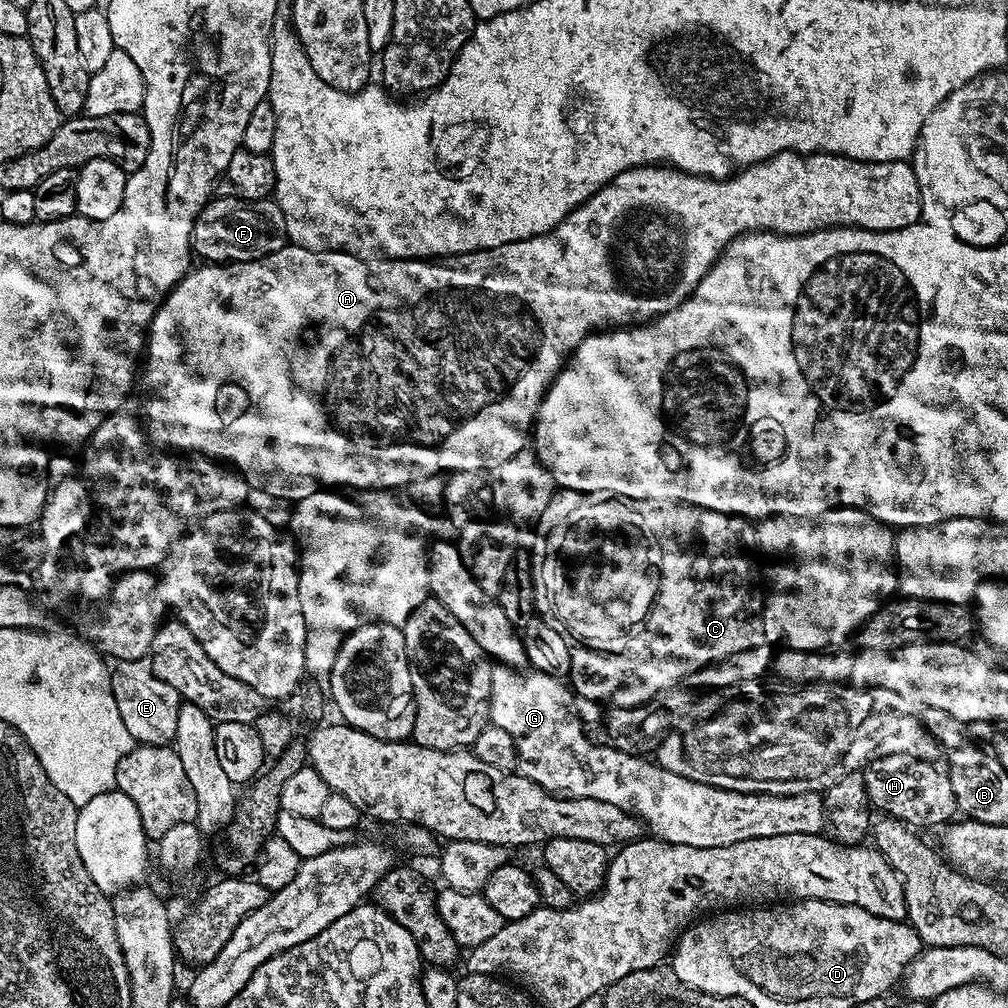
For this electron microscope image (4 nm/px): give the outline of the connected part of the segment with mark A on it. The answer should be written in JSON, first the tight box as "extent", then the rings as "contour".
{"extent":[142,152,920,502],"contour":[[[783,152],[752,164],[727,180],[691,176],[688,172],[667,166],[627,168],[605,188],[598,189],[585,204],[579,204],[557,228],[541,236],[483,248],[480,252],[463,252],[461,256],[429,260],[367,260],[349,252],[315,252],[289,242],[282,250],[250,262],[208,262],[200,266],[204,268],[193,267],[173,286],[150,322],[146,337],[148,361],[142,364],[142,384],[144,380],[144,388],[148,391],[142,424],[147,439],[157,449],[199,454],[217,462],[227,462],[252,488],[285,502],[295,502],[333,486],[343,486],[348,490],[404,490],[400,488],[415,480],[436,476],[439,472],[496,470],[502,462],[506,462],[506,458],[514,458],[514,454],[525,451],[524,431],[533,427],[536,411],[548,393],[548,387],[572,351],[589,334],[613,326],[643,324],[674,310],[692,295],[704,275],[720,259],[724,247],[736,237],[746,232],[801,236],[817,232],[820,228],[865,228],[871,232],[889,232],[902,230],[920,219],[920,187],[908,160],[862,162],[831,156],[828,152],[808,155]]]}

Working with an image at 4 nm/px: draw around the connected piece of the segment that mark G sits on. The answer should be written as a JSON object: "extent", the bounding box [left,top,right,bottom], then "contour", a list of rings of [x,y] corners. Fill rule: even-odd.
{"extent":[488,666,825,848],"contour":[[[503,666],[492,669],[492,689],[488,699],[490,723],[510,734],[512,745],[516,747],[519,775],[532,780],[546,791],[568,798],[594,798],[598,802],[610,802],[618,806],[618,810],[631,812],[637,820],[642,821],[645,829],[655,839],[695,848],[730,846],[734,842],[778,834],[820,834],[825,831],[824,797],[821,793],[765,796],[758,792],[731,792],[725,788],[715,788],[709,784],[694,782],[690,778],[682,778],[651,759],[622,754],[611,746],[599,748],[588,741],[584,724],[576,713],[575,702],[577,703],[573,689],[559,676],[535,670],[523,672]]]}

